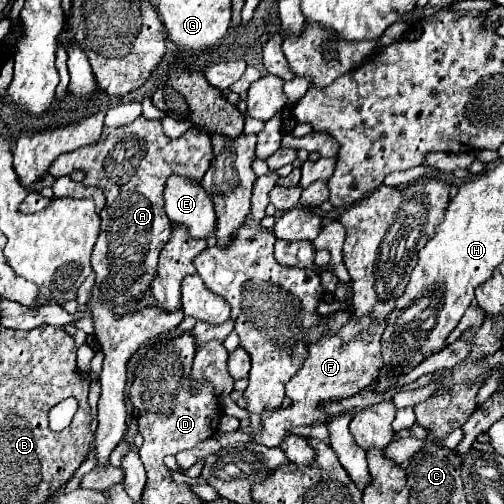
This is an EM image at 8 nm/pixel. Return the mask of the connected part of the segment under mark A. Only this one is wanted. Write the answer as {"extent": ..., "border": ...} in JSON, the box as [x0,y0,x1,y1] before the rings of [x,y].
{"extent":[50,116,212,466],"border":[[[140,116],[138,120],[134,120],[128,126],[122,128],[104,128],[102,130],[102,140],[94,146],[94,148],[78,148],[78,152],[70,152],[66,156],[60,156],[60,160],[54,160],[54,168],[50,170],[52,176],[64,176],[70,174],[76,168],[86,172],[86,178],[82,180],[82,184],[86,186],[96,186],[102,188],[106,194],[106,206],[100,212],[100,236],[98,242],[94,246],[92,252],[92,268],[96,272],[96,282],[90,294],[90,300],[86,304],[86,312],[92,316],[94,322],[94,336],[100,342],[106,358],[104,358],[104,366],[102,366],[102,374],[100,374],[100,384],[102,384],[102,394],[98,400],[98,430],[94,434],[94,442],[92,442],[92,452],[96,454],[96,466],[108,466],[108,458],[110,452],[116,448],[116,444],[122,440],[124,432],[126,432],[126,374],[128,374],[128,362],[130,358],[142,348],[146,346],[152,338],[160,336],[162,332],[170,332],[172,328],[176,328],[182,322],[182,312],[172,312],[166,314],[154,306],[146,306],[146,308],[134,308],[122,316],[114,314],[114,306],[138,306],[140,300],[144,300],[150,292],[150,284],[156,278],[156,270],[158,270],[158,254],[164,248],[164,244],[168,242],[170,234],[172,234],[172,224],[170,220],[166,220],[164,214],[164,184],[170,176],[180,176],[180,178],[188,178],[192,182],[200,182],[202,176],[206,174],[210,160],[212,160],[212,144],[210,144],[210,136],[204,130],[196,130],[190,128],[184,136],[172,140],[162,132],[160,120],[148,120],[144,116]]]}

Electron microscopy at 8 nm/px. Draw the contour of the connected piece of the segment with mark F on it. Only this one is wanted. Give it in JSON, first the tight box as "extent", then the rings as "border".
{"extent":[239,320,386,446],"border":[[[350,320],[334,336],[324,336],[316,344],[310,344],[306,364],[286,384],[286,396],[292,400],[292,406],[280,408],[270,416],[262,416],[262,430],[257,435],[250,427],[239,427],[239,431],[250,434],[260,444],[278,446],[286,436],[290,436],[288,428],[314,426],[322,420],[326,422],[330,414],[322,408],[322,402],[340,402],[350,398],[370,386],[374,376],[378,376],[378,370],[384,364],[380,356],[380,336],[384,328],[386,322],[370,324],[370,320],[360,320],[360,324],[354,324],[354,320]]]}

